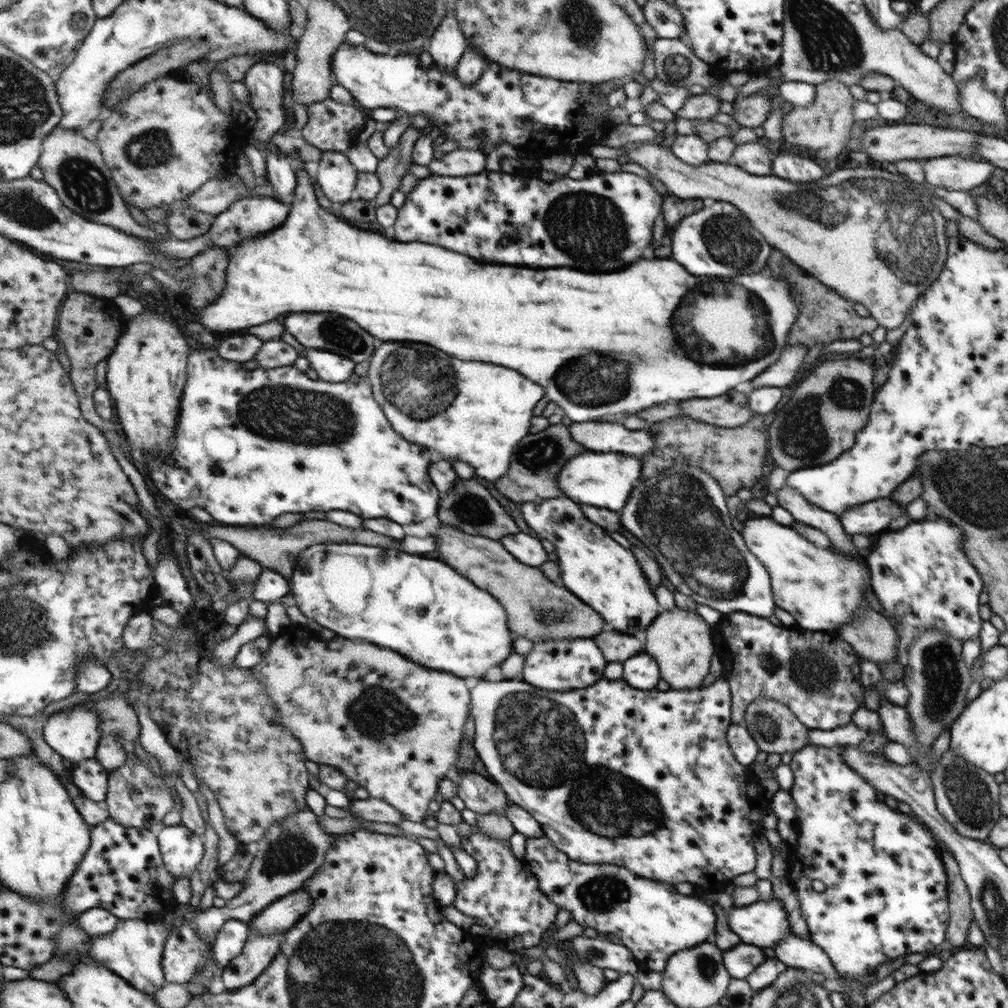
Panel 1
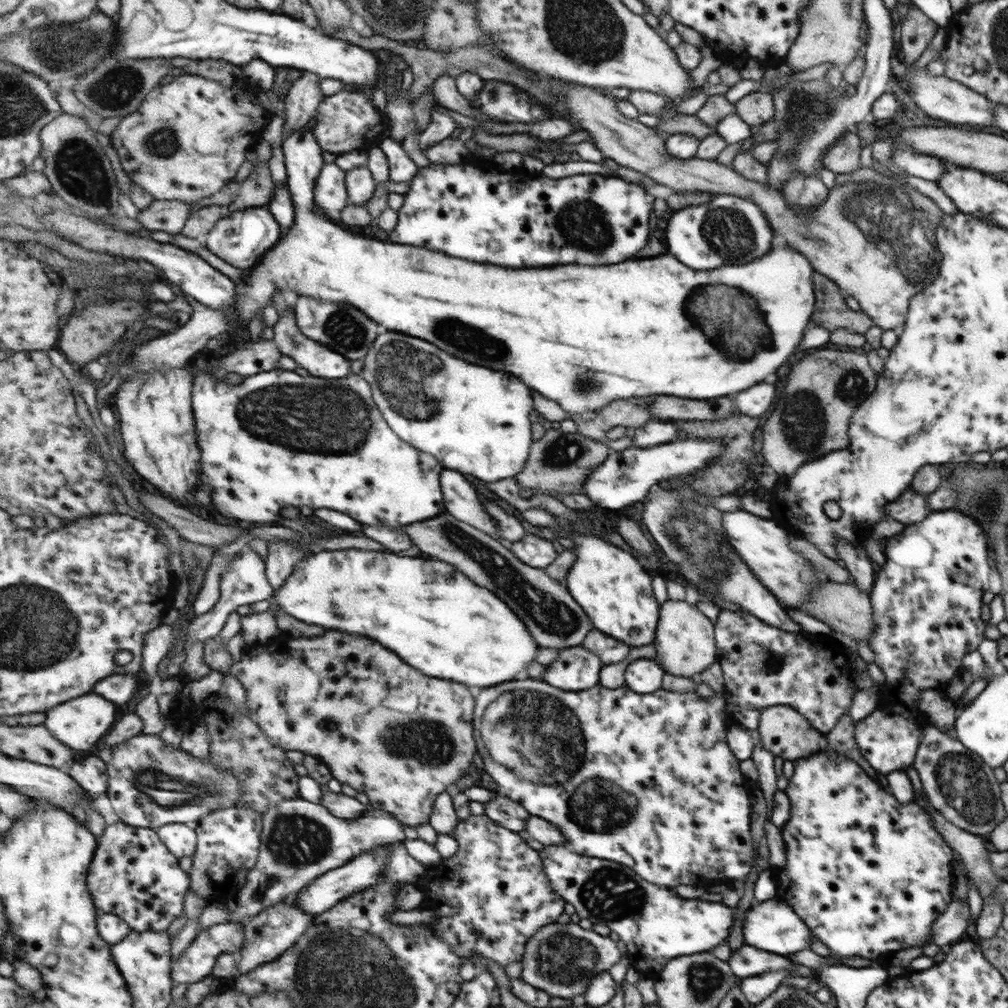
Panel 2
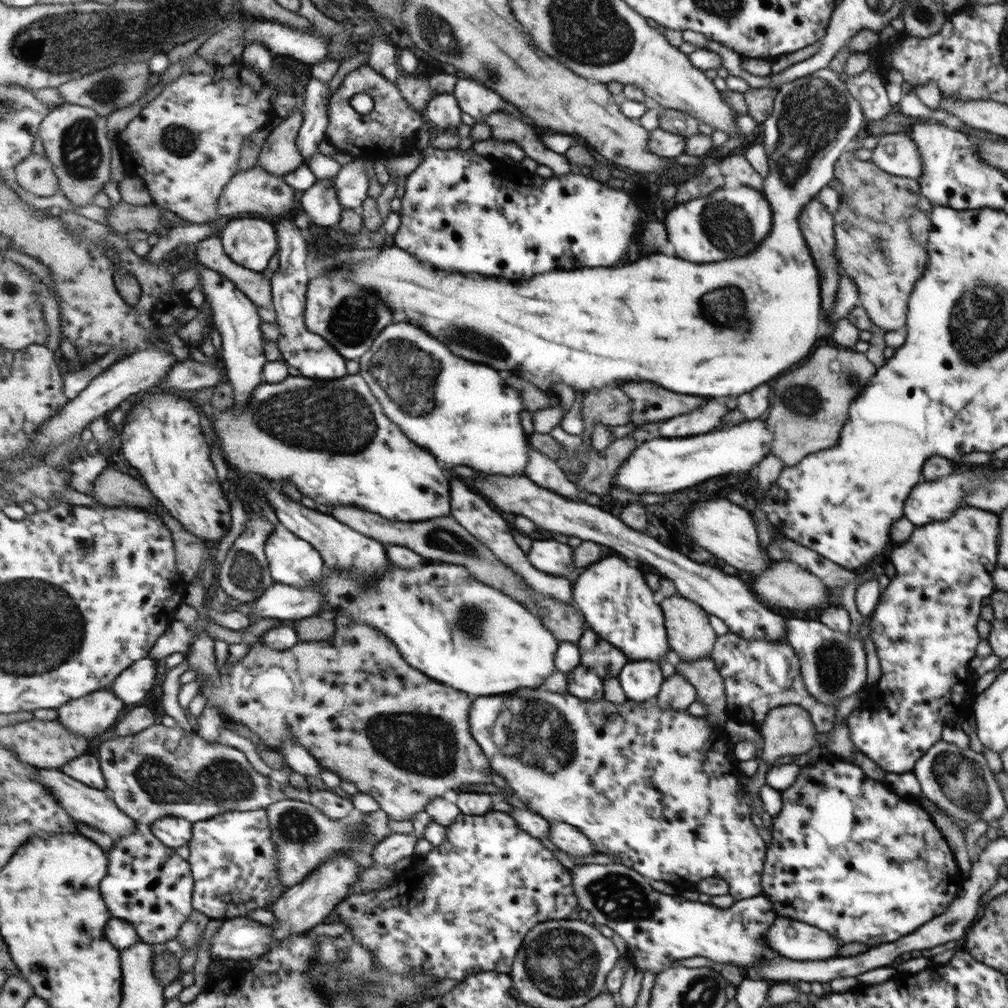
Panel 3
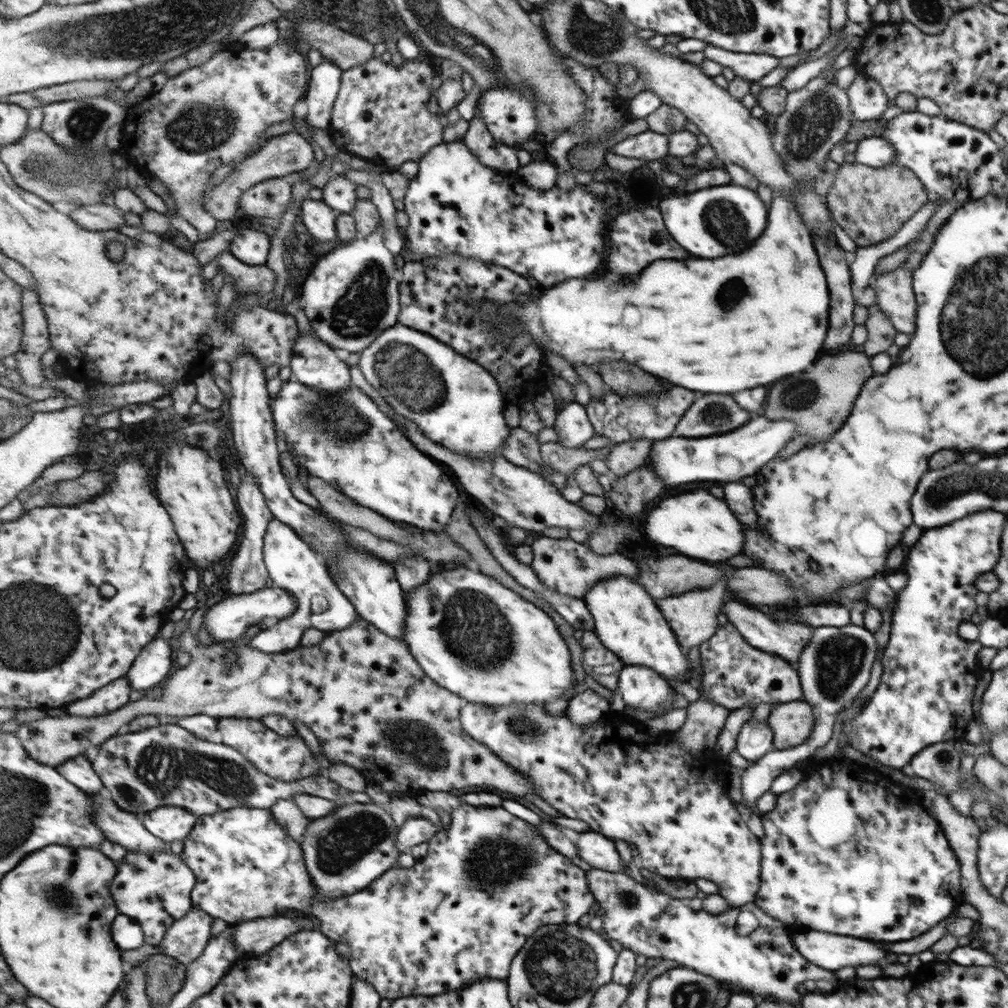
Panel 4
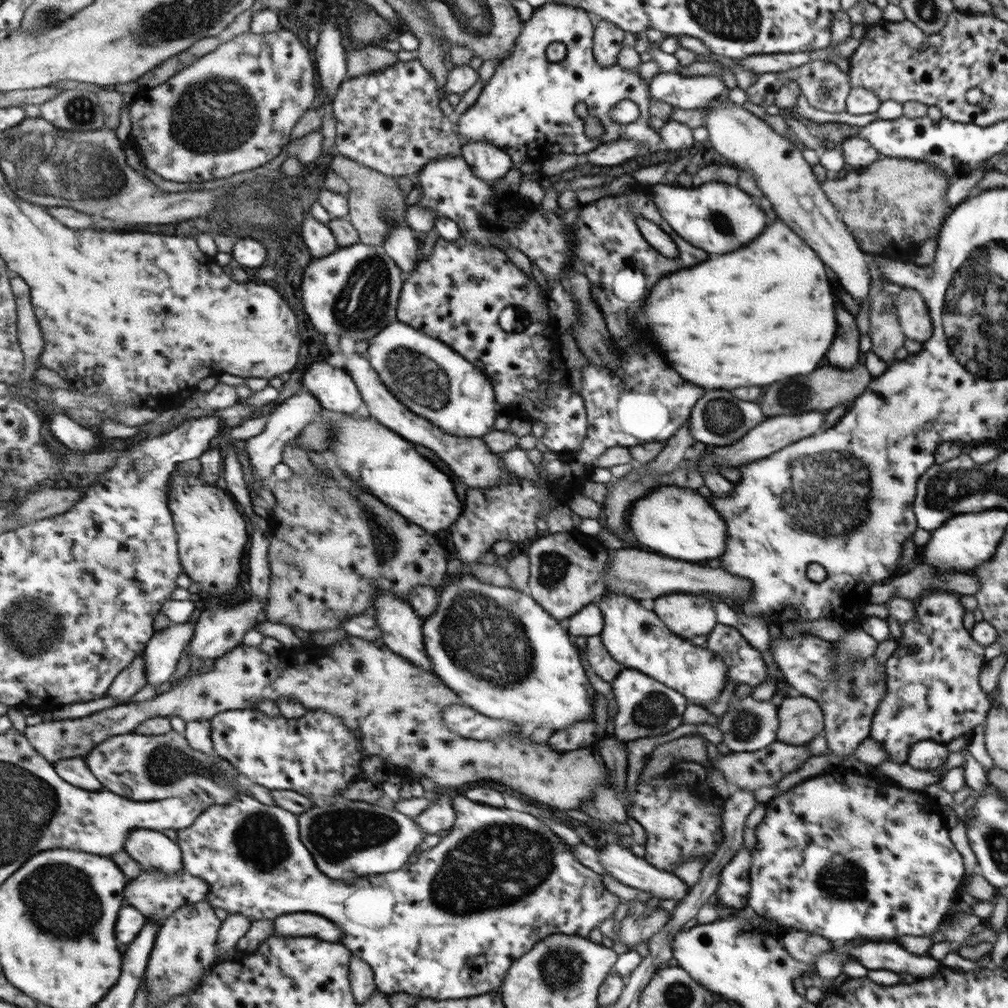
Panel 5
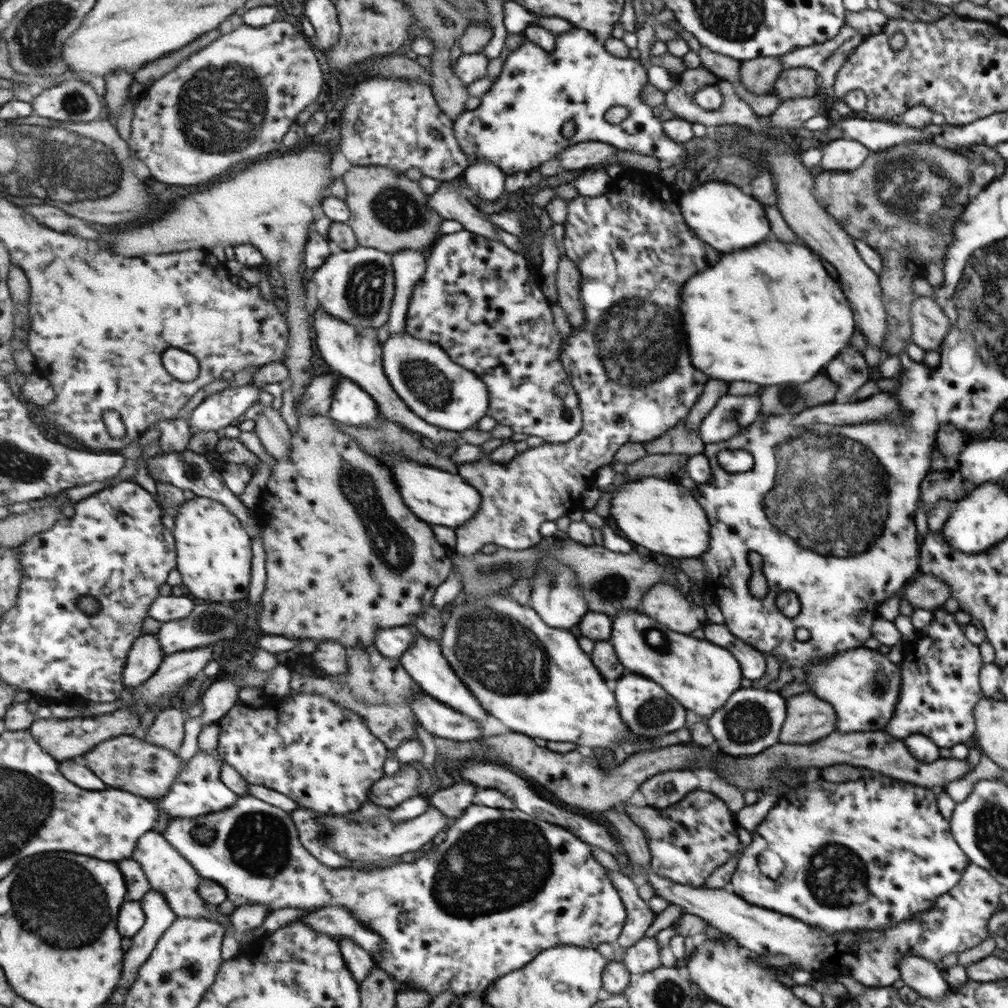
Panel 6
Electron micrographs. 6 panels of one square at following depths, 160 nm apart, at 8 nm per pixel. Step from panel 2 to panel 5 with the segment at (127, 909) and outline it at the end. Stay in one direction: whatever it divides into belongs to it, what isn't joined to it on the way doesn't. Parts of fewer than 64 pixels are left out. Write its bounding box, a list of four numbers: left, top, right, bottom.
[124,870,210,924]

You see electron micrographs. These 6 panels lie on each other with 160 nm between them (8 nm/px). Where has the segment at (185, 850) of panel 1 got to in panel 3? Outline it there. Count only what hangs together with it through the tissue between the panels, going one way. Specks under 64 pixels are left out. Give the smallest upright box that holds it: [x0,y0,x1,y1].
[149,816,194,849]

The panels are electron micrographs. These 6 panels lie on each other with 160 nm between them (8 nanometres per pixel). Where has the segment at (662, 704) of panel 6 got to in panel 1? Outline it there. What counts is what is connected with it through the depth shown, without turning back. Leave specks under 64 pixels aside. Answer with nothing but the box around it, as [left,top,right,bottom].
[622,653,659,690]

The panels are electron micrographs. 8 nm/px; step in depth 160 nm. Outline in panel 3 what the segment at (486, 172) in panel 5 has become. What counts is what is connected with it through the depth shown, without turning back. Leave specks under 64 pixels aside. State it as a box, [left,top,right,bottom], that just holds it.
[453,74,516,123]

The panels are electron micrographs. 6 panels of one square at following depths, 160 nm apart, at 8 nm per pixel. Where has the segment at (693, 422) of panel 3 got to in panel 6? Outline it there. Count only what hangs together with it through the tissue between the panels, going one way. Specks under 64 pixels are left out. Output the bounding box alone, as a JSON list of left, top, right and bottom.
[698,396,759,444]

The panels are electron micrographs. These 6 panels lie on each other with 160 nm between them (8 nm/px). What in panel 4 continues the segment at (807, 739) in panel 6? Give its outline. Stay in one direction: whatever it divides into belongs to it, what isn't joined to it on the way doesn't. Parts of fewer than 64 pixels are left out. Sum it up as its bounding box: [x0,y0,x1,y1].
[767,701,815,749]

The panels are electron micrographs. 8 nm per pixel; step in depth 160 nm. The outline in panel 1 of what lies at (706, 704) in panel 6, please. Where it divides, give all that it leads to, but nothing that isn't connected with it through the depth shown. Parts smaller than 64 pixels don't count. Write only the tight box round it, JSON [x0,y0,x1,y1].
[523,497,660,636]

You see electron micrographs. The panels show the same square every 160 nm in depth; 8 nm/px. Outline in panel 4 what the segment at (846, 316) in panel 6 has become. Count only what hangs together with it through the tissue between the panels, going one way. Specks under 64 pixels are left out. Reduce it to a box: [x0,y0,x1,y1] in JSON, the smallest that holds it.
[515,192,829,394]

